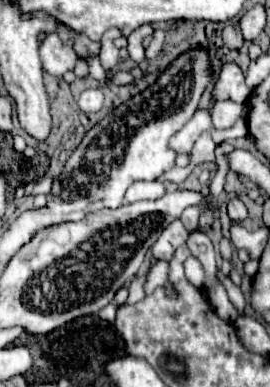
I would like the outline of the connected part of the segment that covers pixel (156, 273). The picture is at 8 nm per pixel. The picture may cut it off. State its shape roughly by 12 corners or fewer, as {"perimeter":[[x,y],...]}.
{"perimeter":[[157,261],[149,269],[145,293],[151,295],[167,277],[169,263]]}

